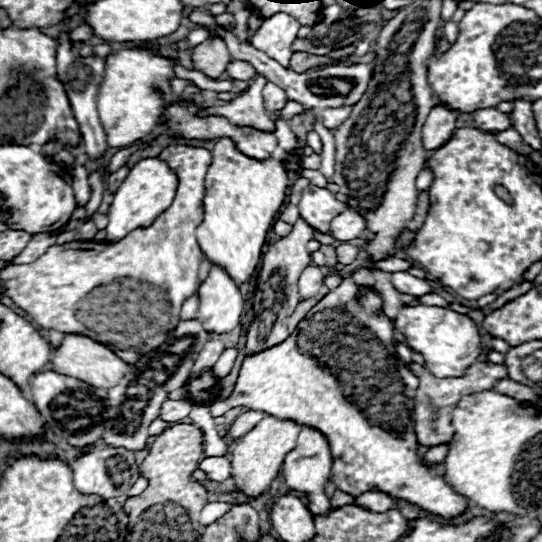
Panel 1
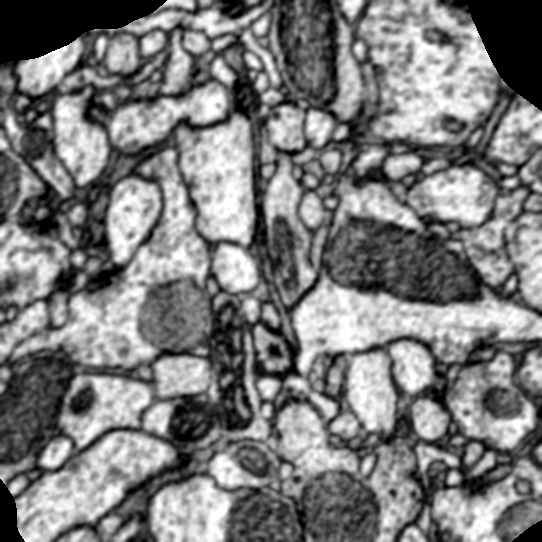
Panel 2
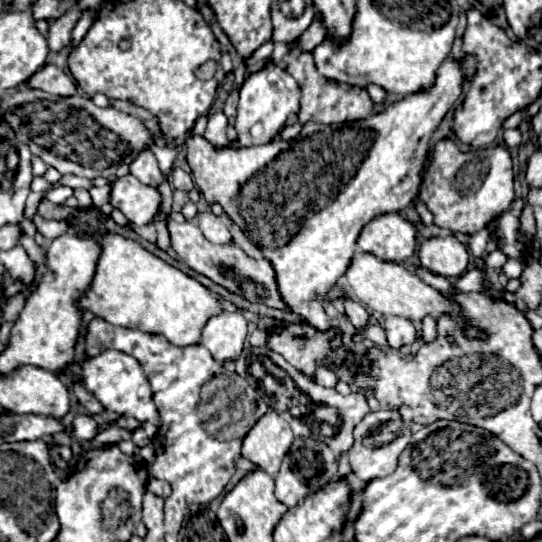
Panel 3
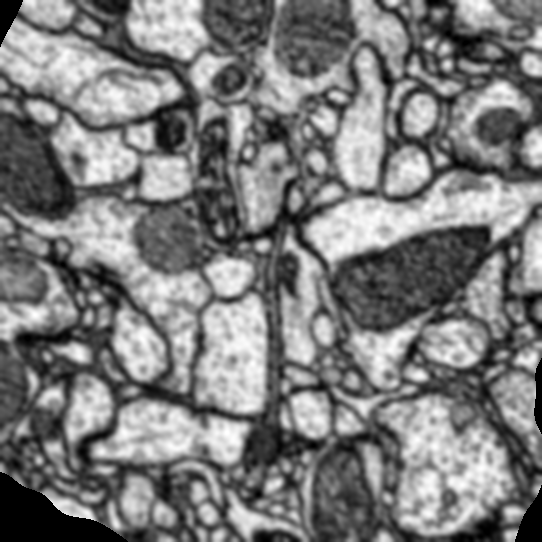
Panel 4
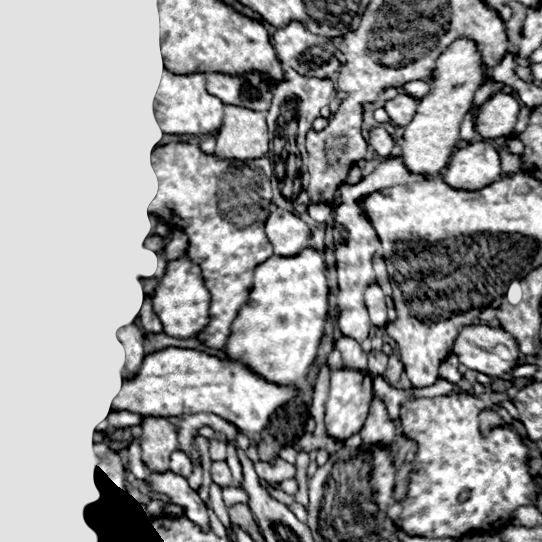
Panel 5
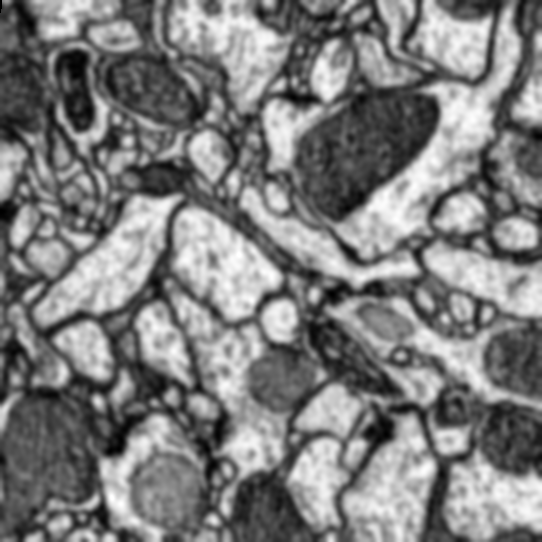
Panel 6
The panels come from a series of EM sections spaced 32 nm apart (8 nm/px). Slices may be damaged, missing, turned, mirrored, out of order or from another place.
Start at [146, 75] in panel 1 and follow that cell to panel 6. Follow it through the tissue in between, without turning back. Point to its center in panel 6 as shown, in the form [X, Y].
[87, 346]

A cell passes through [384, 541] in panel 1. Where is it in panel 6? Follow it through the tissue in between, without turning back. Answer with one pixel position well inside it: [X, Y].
[536, 171]

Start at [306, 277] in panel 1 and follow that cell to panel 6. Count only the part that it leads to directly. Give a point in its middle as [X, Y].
[274, 194]

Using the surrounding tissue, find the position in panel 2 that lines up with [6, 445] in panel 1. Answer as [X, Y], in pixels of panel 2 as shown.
[141, 484]

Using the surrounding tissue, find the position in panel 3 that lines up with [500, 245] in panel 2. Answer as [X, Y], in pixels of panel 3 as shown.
[335, 87]

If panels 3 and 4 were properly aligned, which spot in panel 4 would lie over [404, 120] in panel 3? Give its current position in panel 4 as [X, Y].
[507, 213]

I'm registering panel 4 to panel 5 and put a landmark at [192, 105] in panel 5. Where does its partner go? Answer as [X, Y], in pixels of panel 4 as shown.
[109, 160]

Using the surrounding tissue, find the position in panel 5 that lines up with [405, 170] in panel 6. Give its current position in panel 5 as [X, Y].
[472, 228]

